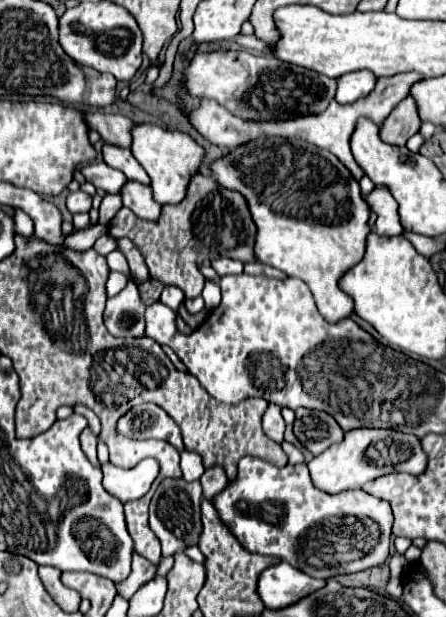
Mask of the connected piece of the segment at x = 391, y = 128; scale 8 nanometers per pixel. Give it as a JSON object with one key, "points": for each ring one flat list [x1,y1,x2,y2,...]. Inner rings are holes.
{"points":[[412,99,400,101,392,113,380,125,380,137,390,145,406,145,406,141,420,129,420,119,416,119,416,105]]}

